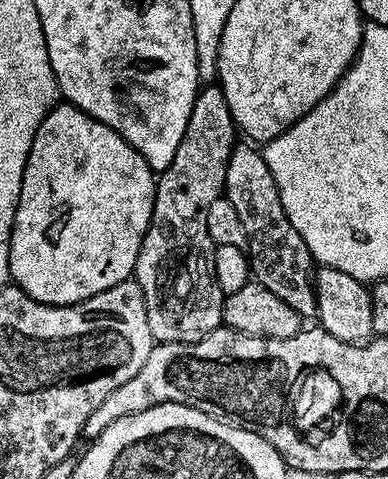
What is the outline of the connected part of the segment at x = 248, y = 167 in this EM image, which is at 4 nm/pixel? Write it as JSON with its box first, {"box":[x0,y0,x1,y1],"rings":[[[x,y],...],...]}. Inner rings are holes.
{"box":[223,142,315,317],"rings":[[[247,142],[236,143],[229,154],[223,187],[225,198],[233,202],[233,210],[237,210],[237,218],[241,218],[241,227],[245,230],[245,251],[254,283],[265,286],[265,290],[277,294],[281,302],[293,306],[299,317],[314,317],[315,282],[311,252],[305,246],[301,234],[297,234],[289,222],[281,206],[277,182],[258,147]]]}

